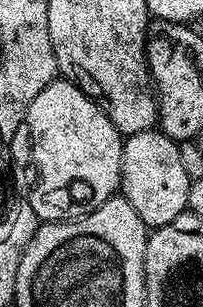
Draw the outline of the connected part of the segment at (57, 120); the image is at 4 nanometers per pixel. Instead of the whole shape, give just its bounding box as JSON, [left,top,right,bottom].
[25,80,124,223]

